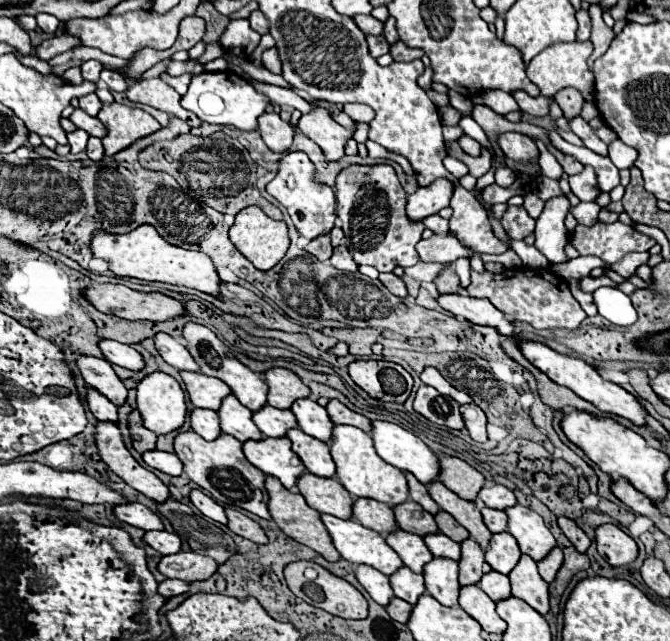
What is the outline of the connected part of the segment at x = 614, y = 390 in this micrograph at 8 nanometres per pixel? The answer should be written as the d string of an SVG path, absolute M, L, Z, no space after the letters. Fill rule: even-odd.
M522 340L520 342L520 348L524 352L524 356L534 364L538 366L544 374L548 374L550 380L554 380L556 384L562 384L566 388L570 388L574 394L578 394L580 398L592 402L598 410L602 412L610 412L610 414L616 414L616 416L622 416L626 420L630 420L632 424L636 426L644 426L646 424L646 418L648 418L648 412L646 408L640 404L640 400L630 394L628 390L624 390L622 386L610 382L610 380L604 380L594 366L590 366L588 362L580 360L580 358L572 358L572 356L564 356L564 354L558 354L554 352L552 348L540 344L540 342L526 342Z

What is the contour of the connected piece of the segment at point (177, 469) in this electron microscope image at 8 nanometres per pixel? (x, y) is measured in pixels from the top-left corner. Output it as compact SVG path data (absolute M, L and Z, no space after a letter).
M152 450L152 452L144 452L142 460L150 468L156 468L156 470L160 470L164 474L170 474L170 476L180 476L182 474L182 462L178 460L178 456L174 452Z

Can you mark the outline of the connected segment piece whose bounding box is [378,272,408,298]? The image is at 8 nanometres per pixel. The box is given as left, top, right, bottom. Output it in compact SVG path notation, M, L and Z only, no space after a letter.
M382 272L382 274L378 276L378 280L380 280L392 294L396 294L396 296L400 296L400 298L404 298L404 296L408 294L402 278L398 278L398 276L392 274L392 272Z

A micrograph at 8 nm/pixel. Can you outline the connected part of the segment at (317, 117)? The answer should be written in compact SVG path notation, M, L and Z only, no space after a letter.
M310 104L312 110L302 114L298 120L298 130L312 138L324 152L328 160L340 160L344 156L344 144L352 136L350 130L340 126L334 118L330 108L320 104Z

